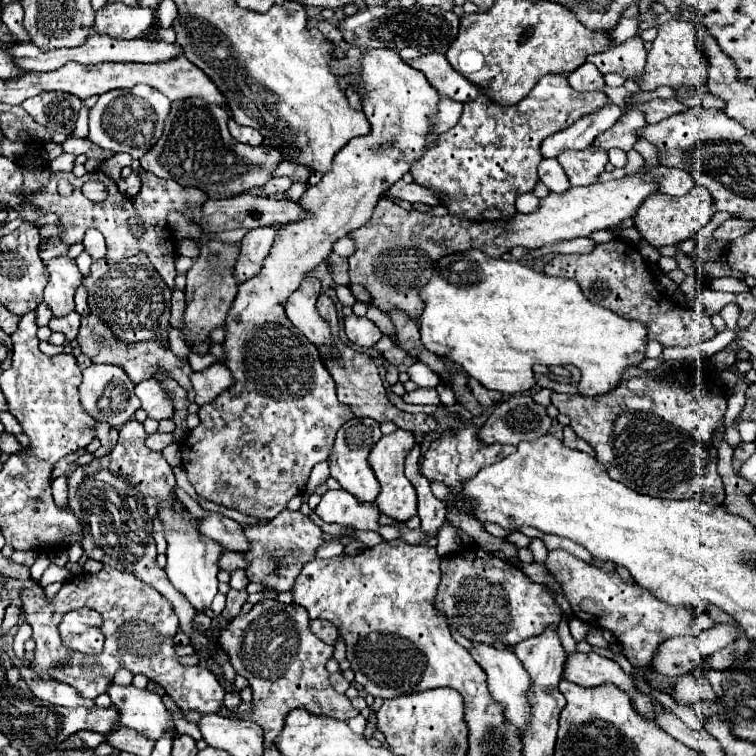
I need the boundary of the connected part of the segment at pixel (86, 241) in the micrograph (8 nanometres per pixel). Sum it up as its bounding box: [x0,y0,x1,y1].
[82,230,106,260]

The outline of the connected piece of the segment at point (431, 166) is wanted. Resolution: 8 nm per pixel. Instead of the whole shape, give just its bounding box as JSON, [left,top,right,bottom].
[410,75,608,221]

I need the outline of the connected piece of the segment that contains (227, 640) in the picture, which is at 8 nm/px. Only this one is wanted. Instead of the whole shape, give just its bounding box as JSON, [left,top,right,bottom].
[218,599,358,745]

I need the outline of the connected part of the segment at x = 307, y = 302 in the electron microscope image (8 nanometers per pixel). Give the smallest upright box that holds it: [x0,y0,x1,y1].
[286,277,338,357]

